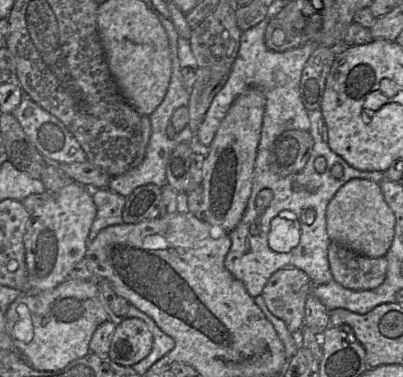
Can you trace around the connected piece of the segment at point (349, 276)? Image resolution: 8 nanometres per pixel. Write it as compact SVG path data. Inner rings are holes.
M337 243L328 248L332 279L351 290L371 290L380 286L386 277L387 260L356 253Z

